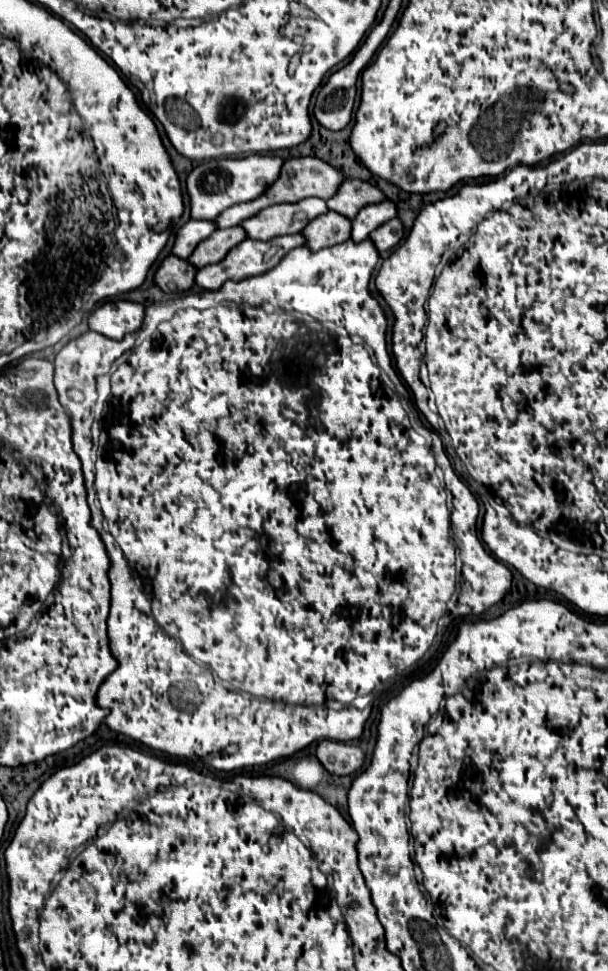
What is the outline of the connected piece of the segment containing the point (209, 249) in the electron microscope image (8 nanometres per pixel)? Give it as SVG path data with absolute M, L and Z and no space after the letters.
M230 227L230 229L216 229L208 239L200 241L194 253L188 257L188 261L196 267L202 269L206 265L218 263L226 257L226 253L242 243L246 239L246 233L240 227Z

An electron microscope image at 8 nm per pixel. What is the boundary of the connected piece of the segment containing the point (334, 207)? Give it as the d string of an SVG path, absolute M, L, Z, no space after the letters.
M350 179L338 187L338 193L330 197L326 205L330 211L336 211L346 219L354 219L364 205L380 203L382 199L384 199L384 193L374 185L360 179Z

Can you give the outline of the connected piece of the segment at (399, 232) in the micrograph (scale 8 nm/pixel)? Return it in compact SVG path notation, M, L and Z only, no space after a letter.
M390 219L384 225L380 225L378 229L374 229L374 233L370 233L370 241L382 253L382 251L396 247L400 243L402 235L404 235L404 227L402 227L400 219Z

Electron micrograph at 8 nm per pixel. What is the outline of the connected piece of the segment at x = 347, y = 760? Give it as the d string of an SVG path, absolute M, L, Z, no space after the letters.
M320 741L316 757L332 775L352 775L364 763L364 753L358 747L336 741Z

